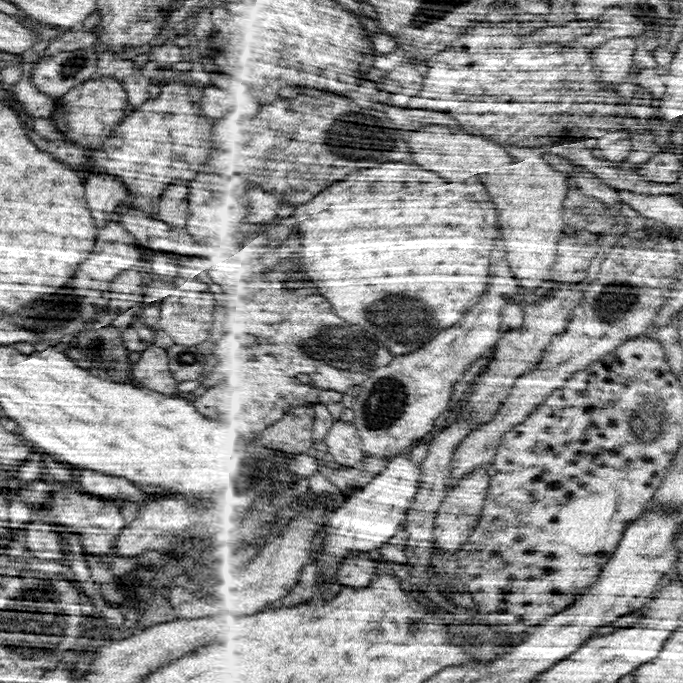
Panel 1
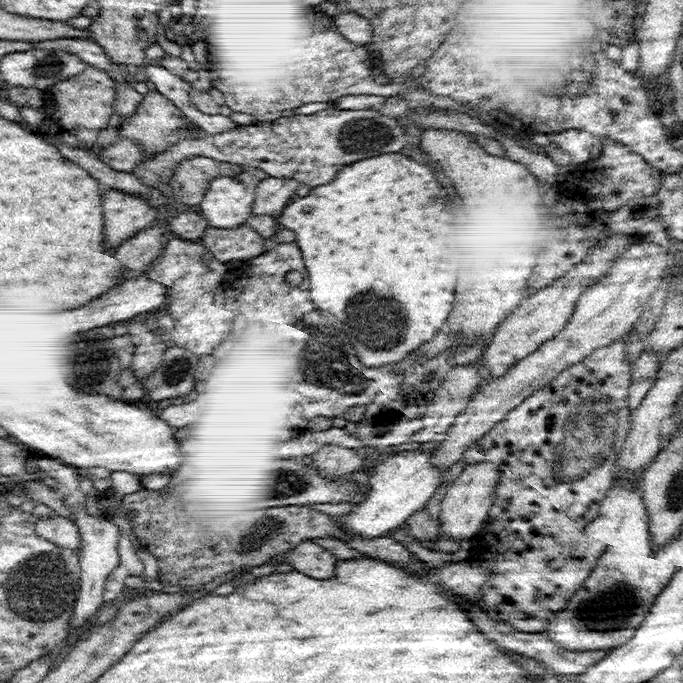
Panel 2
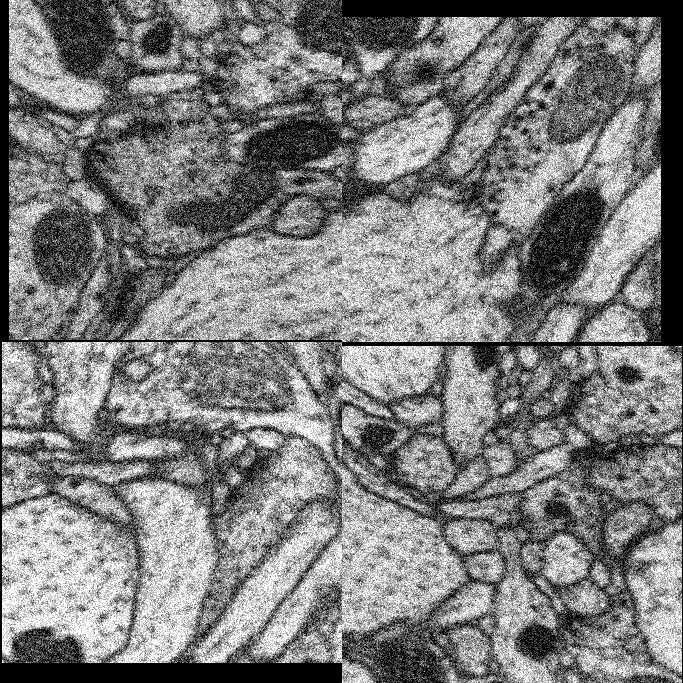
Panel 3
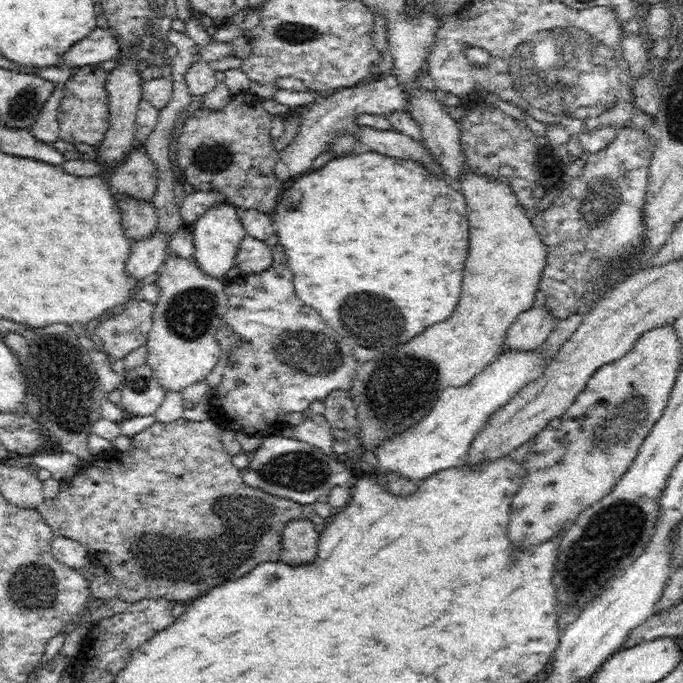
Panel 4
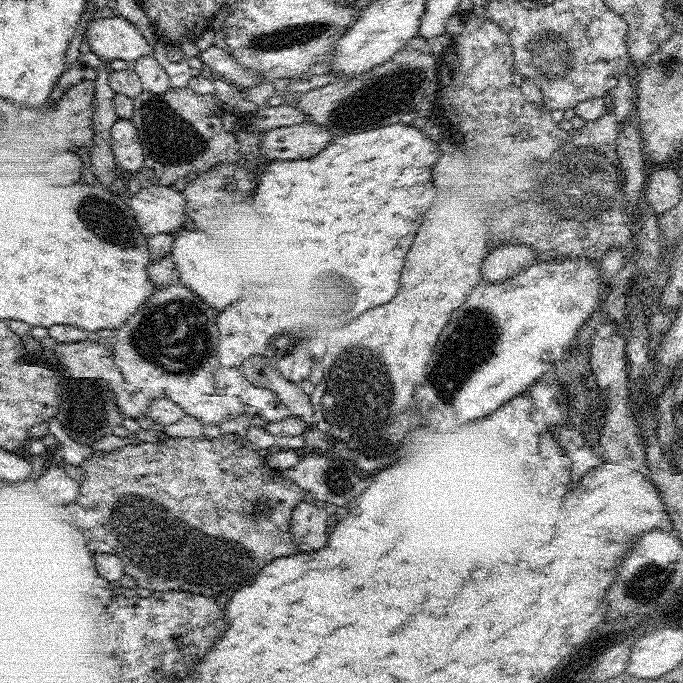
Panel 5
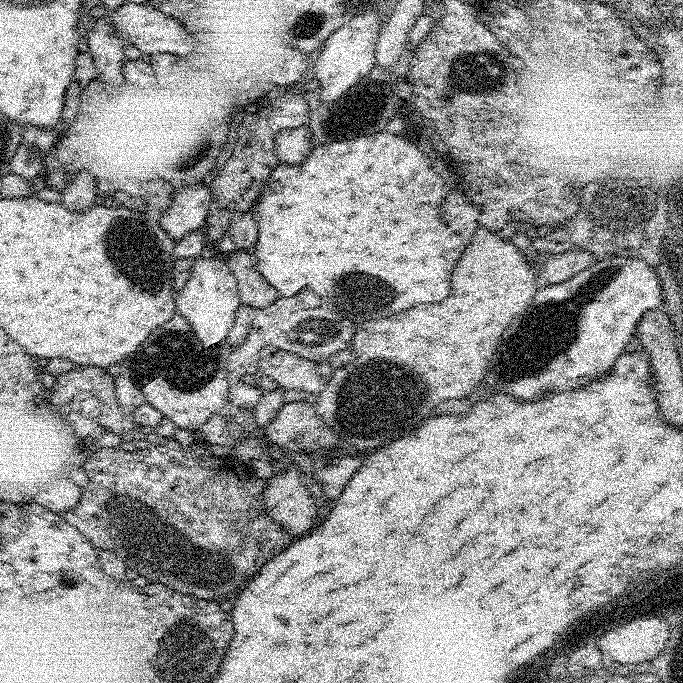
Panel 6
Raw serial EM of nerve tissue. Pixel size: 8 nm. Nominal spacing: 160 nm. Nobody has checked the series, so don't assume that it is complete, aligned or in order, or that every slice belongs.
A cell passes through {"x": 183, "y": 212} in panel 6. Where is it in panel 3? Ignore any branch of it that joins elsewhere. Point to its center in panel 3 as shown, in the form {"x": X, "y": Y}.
{"x": 475, "y": 601}

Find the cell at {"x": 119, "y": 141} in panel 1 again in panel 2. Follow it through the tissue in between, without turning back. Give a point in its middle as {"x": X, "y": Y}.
{"x": 160, "y": 121}

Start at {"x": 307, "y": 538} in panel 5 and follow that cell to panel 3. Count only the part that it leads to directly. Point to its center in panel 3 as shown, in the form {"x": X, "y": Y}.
{"x": 298, "y": 218}

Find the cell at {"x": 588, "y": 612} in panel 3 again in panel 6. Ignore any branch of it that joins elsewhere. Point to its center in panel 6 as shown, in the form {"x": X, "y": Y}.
{"x": 254, "y": 291}

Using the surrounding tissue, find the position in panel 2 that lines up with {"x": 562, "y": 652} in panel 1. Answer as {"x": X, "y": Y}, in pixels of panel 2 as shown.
{"x": 559, "y": 680}

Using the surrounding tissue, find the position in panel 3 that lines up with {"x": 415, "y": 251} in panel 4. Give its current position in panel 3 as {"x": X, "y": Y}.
{"x": 81, "y": 583}

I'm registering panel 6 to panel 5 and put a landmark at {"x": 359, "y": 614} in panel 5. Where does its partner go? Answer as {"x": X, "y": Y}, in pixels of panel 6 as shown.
{"x": 362, "y": 591}

